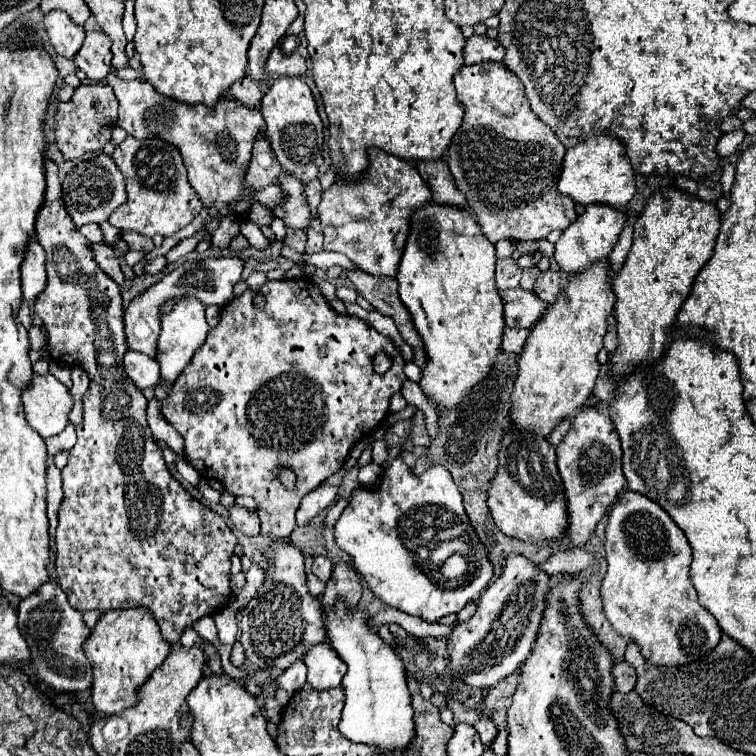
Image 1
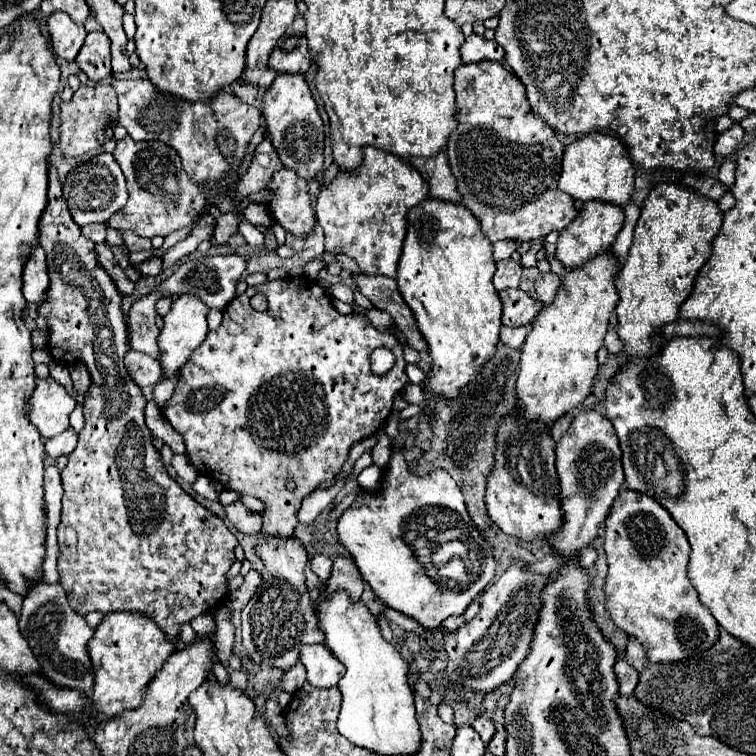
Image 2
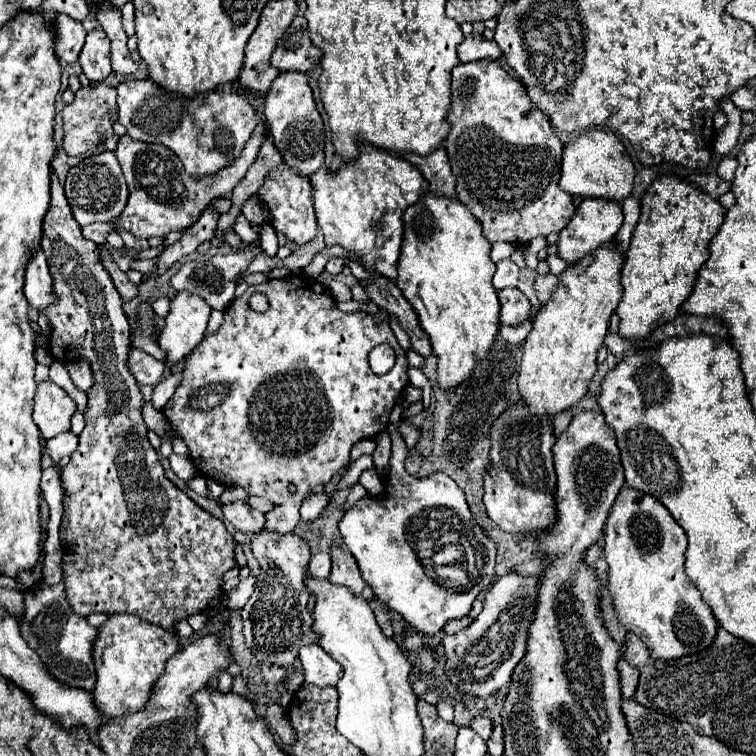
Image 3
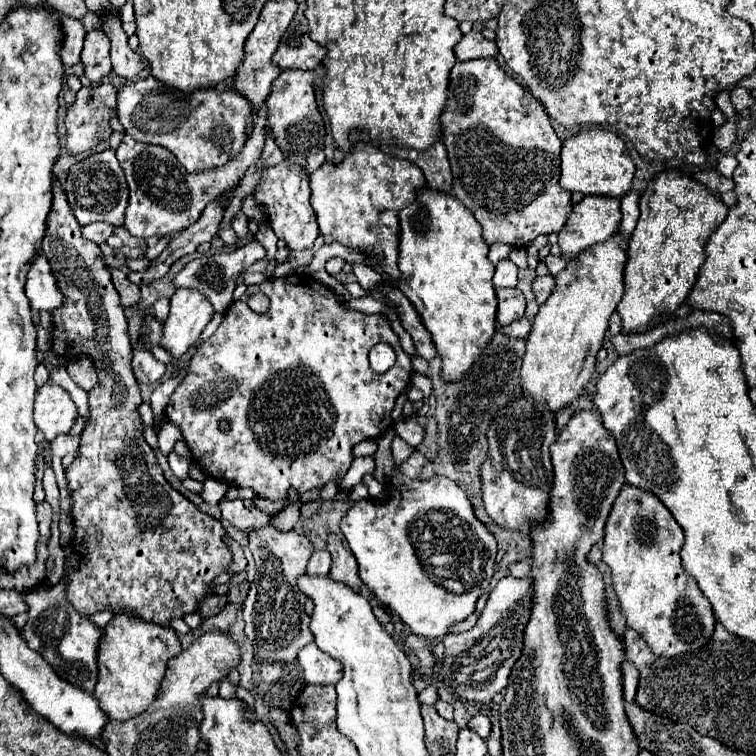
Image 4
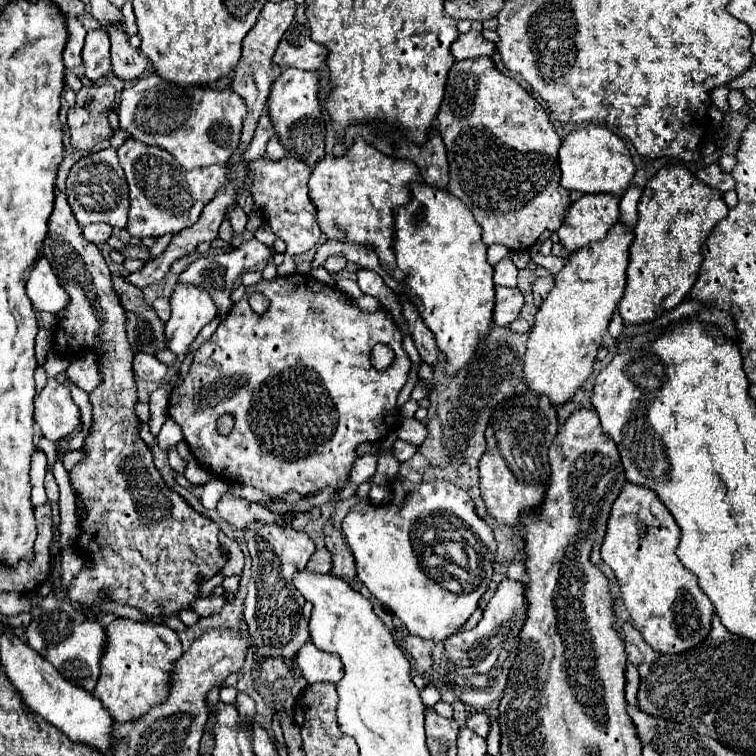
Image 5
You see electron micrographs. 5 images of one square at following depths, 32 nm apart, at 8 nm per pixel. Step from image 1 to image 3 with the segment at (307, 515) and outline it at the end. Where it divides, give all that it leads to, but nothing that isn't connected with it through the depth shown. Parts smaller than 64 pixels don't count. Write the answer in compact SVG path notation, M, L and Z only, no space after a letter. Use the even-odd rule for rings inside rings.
M318 492L318 494L308 496L308 498L302 502L302 508L300 508L300 520L302 520L302 522L312 522L312 520L316 520L316 518L322 514L322 510L330 504L330 500L332 500L332 496L328 496L326 492Z

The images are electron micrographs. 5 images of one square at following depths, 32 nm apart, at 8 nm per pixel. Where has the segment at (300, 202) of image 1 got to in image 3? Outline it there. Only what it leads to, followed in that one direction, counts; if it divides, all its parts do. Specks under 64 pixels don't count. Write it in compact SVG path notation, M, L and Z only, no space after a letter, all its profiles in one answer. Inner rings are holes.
M282 164L266 176L266 182L258 194L260 194L260 200L264 202L264 206L268 206L268 212L272 216L272 226L278 232L286 234L286 238L290 238L292 242L304 244L316 236L318 224L316 224L316 216L314 216L314 208L312 208L310 180L308 178L300 176L296 170Z

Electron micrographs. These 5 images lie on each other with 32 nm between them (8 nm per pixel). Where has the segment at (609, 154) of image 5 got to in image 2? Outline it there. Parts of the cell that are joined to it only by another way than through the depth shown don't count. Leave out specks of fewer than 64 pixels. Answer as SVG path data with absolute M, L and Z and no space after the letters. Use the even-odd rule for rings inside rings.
M592 132L564 150L562 160L562 176L558 180L558 188L570 194L574 200L586 202L608 202L616 206L626 206L630 196L634 194L634 166L630 162L626 146L612 136L602 132Z

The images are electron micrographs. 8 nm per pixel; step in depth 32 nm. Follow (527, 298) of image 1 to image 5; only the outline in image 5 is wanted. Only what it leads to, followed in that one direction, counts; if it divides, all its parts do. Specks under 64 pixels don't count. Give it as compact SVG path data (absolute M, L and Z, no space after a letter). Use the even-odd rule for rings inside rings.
M496 286L496 306L494 306L494 322L498 326L508 326L522 312L524 296L518 288L502 288Z

